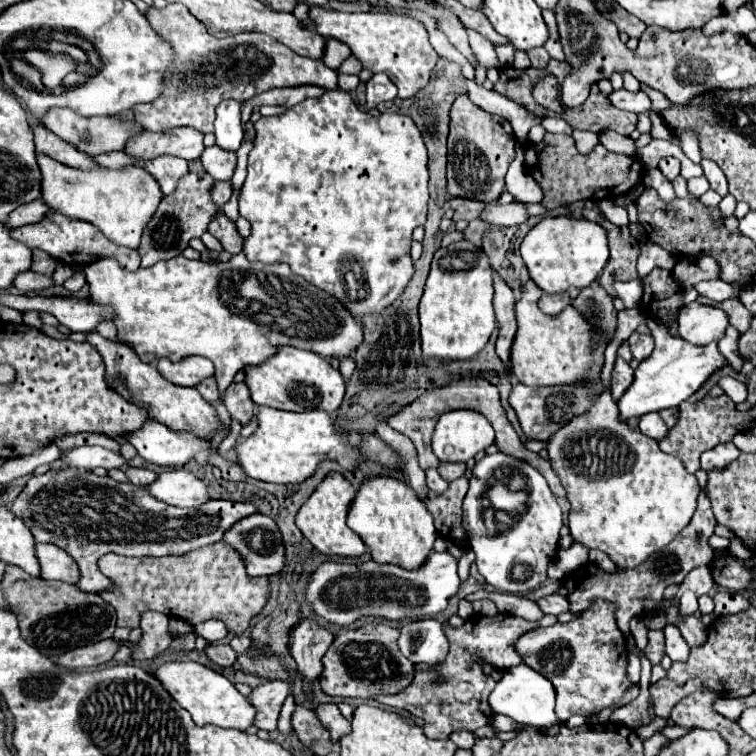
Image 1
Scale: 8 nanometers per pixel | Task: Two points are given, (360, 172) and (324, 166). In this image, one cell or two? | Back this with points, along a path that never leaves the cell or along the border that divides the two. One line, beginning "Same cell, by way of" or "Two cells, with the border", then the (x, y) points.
Same cell, by way of (359, 168), (337, 144)

